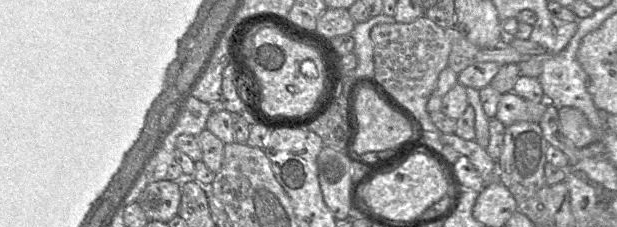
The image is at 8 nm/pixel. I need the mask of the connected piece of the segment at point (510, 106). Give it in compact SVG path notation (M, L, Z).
M508 92L502 94L495 118L505 127L520 121L538 123L546 110L547 104L547 101L532 102L514 92Z

